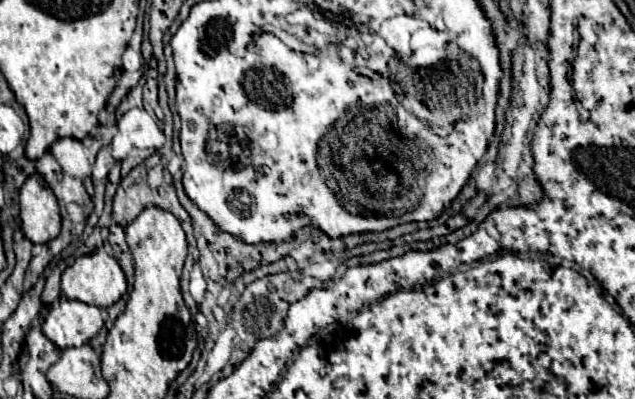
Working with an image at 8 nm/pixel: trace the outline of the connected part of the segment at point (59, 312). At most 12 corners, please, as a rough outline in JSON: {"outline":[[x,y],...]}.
{"outline":[[61,295],[43,323],[59,349],[81,347],[103,327],[99,307]]}

